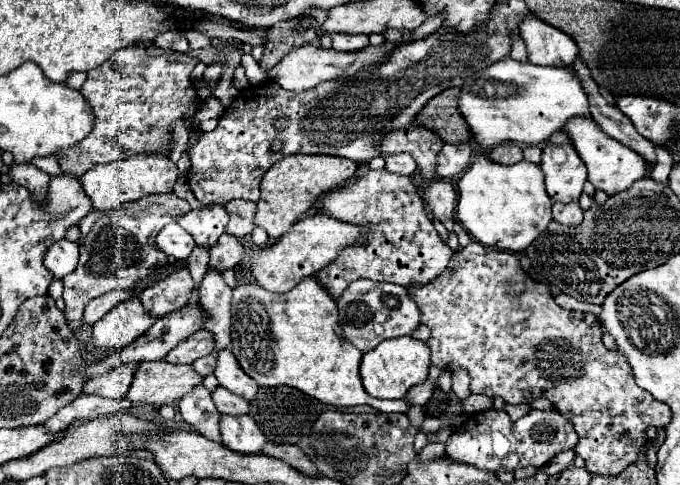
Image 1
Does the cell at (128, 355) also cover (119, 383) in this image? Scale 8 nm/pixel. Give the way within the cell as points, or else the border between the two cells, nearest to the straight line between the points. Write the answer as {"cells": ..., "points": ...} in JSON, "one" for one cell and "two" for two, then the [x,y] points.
{"cells":"two","points":[[85,380],[91,380],[93,377],[102,376],[103,373],[111,372],[111,369],[114,369],[115,367],[117,367],[117,365],[139,364]]}

